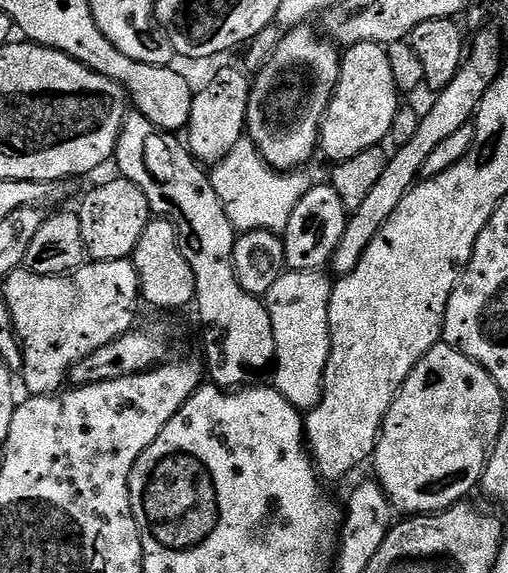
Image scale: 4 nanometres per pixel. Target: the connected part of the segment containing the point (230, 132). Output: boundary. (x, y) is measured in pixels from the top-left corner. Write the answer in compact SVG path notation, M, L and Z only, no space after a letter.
M224 67L204 88L192 97L190 121L186 128L186 146L201 164L215 165L223 161L230 149L245 138L248 122L248 94L252 88L249 76L239 67Z

